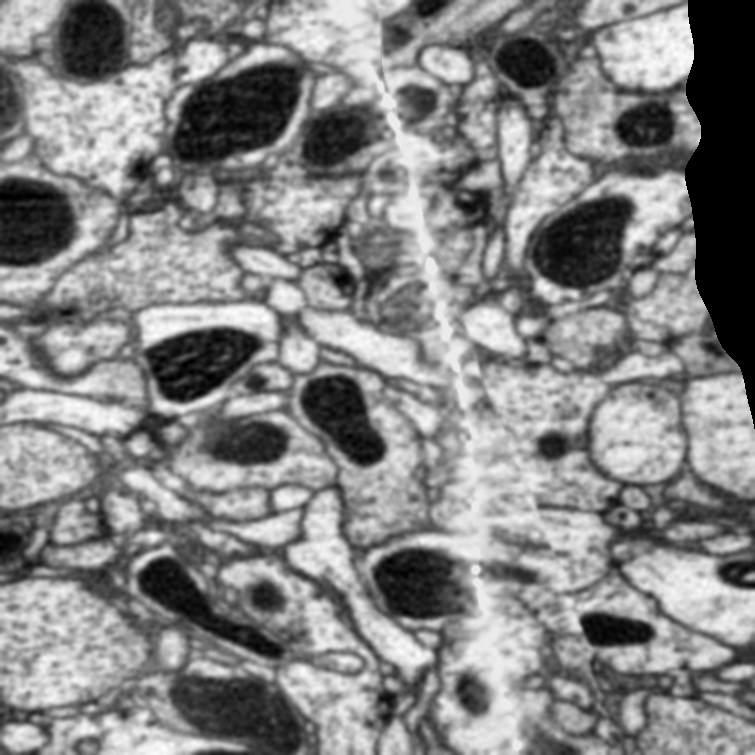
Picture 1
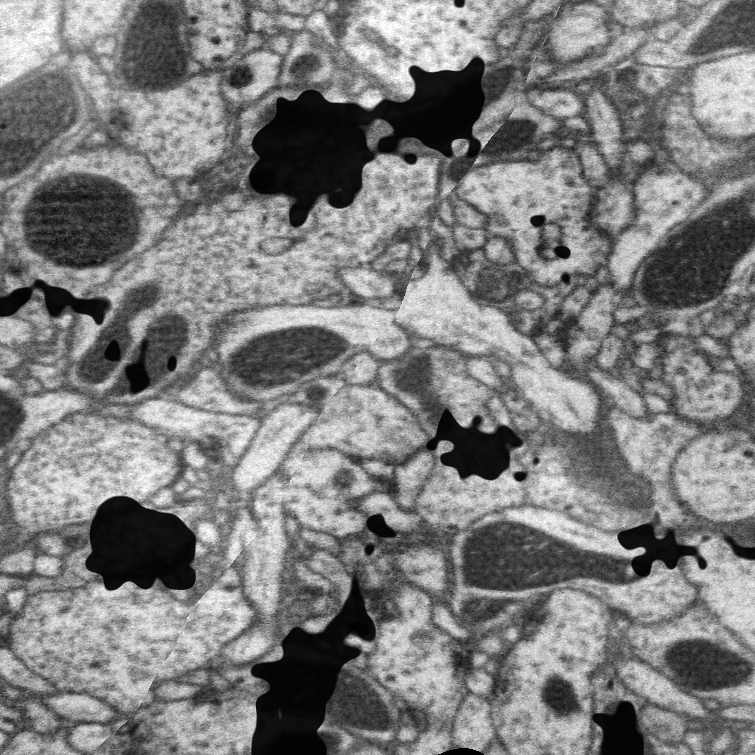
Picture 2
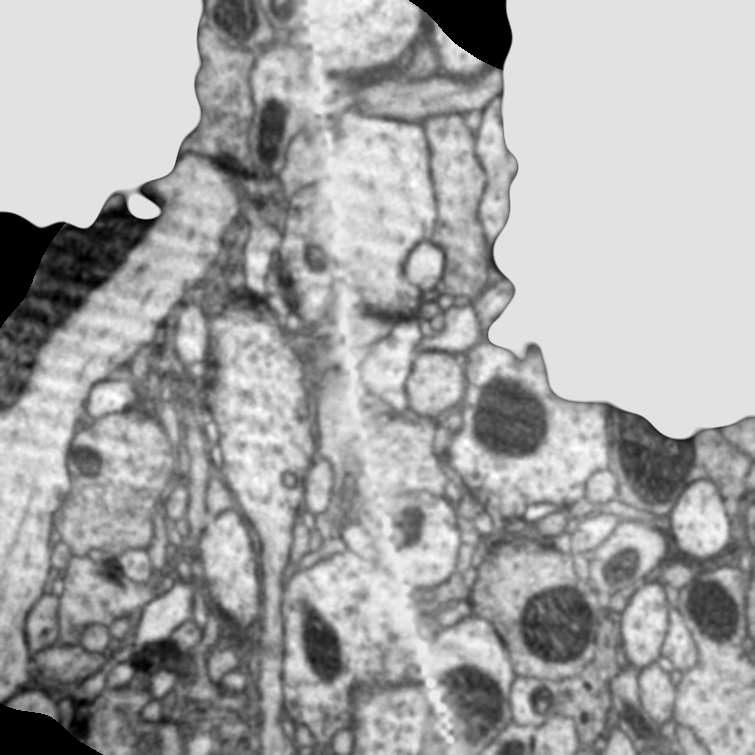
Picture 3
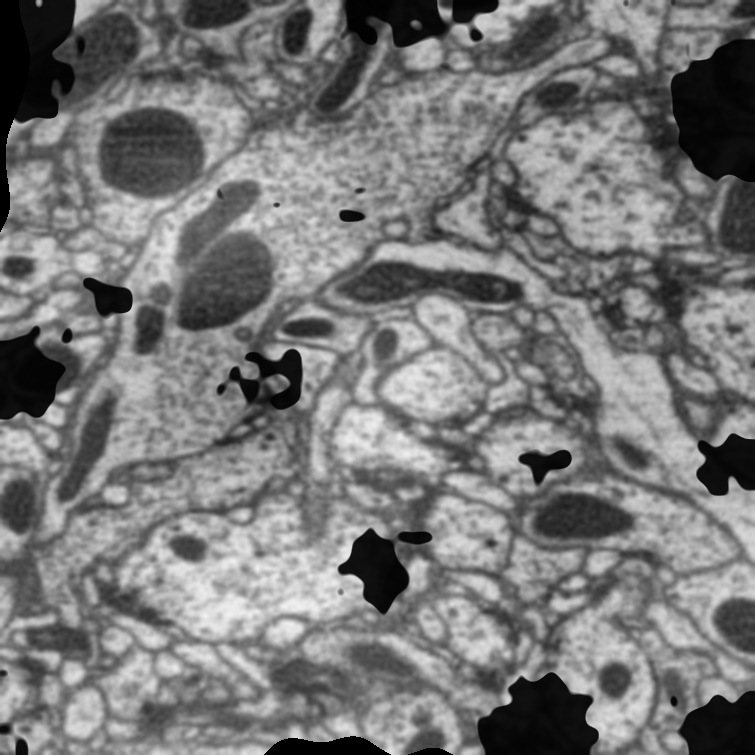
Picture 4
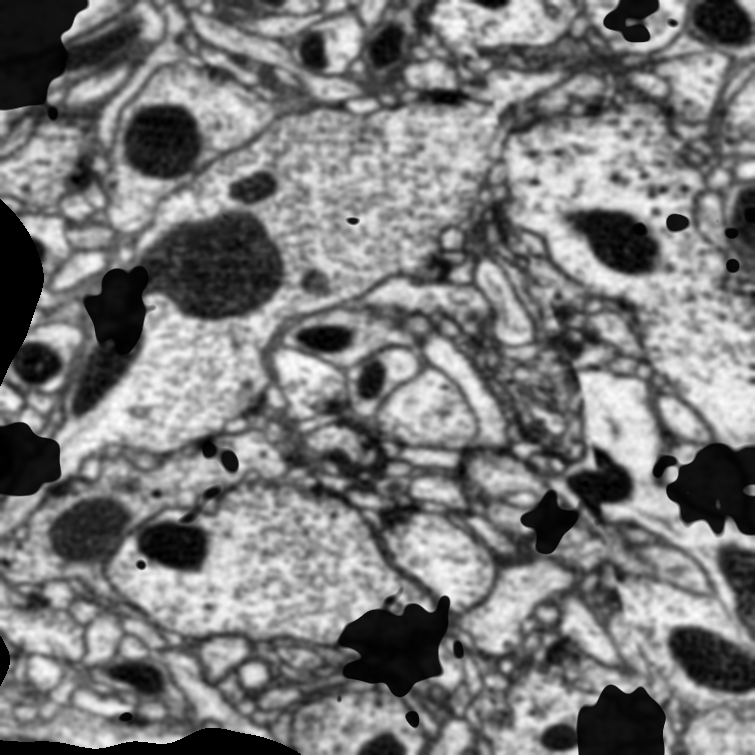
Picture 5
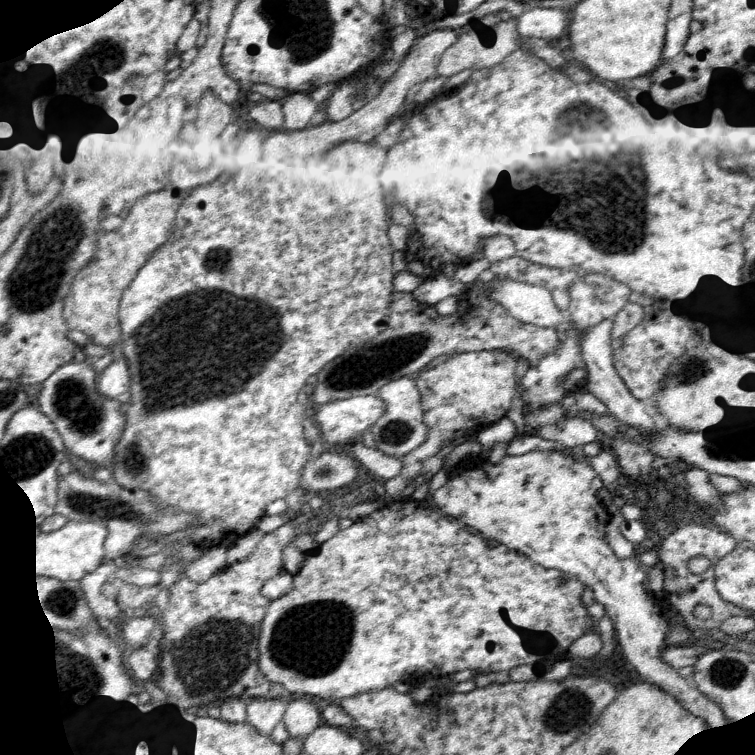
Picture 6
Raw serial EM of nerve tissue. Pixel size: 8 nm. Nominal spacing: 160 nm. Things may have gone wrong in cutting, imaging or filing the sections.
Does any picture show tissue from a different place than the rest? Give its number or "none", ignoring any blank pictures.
3

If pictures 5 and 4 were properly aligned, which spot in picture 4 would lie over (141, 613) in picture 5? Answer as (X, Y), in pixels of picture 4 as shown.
(180, 622)

